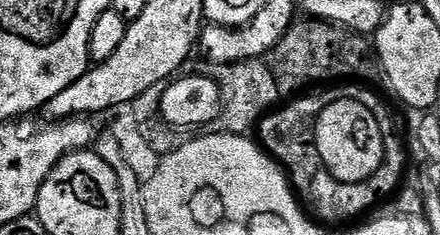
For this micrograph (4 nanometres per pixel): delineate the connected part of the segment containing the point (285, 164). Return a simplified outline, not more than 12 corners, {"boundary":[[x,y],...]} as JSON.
{"boundary":[[317,88],[255,127],[294,191],[312,191],[323,169],[317,118],[339,97]]}

